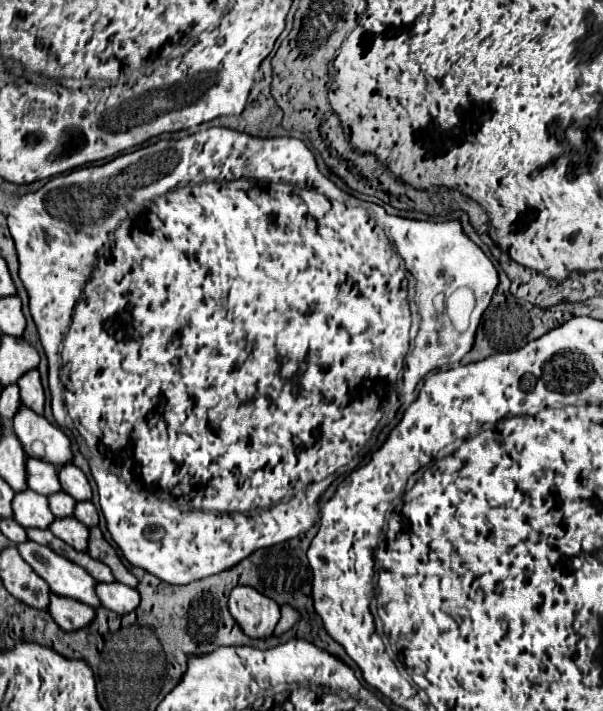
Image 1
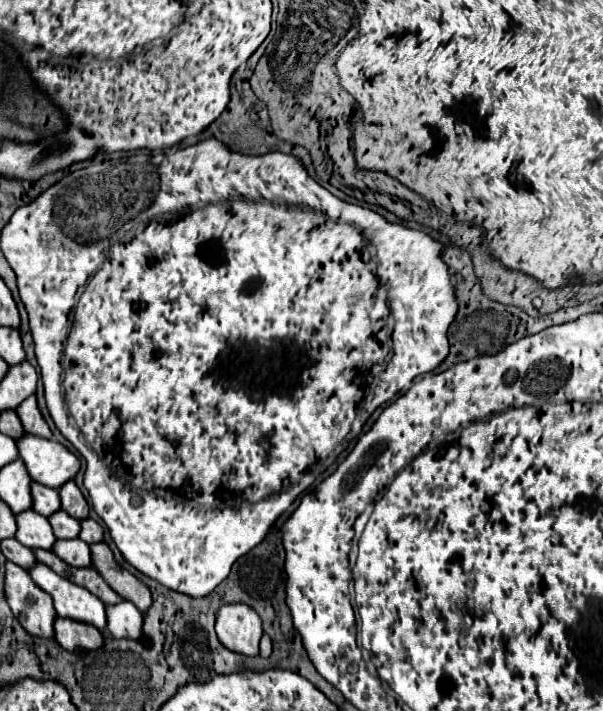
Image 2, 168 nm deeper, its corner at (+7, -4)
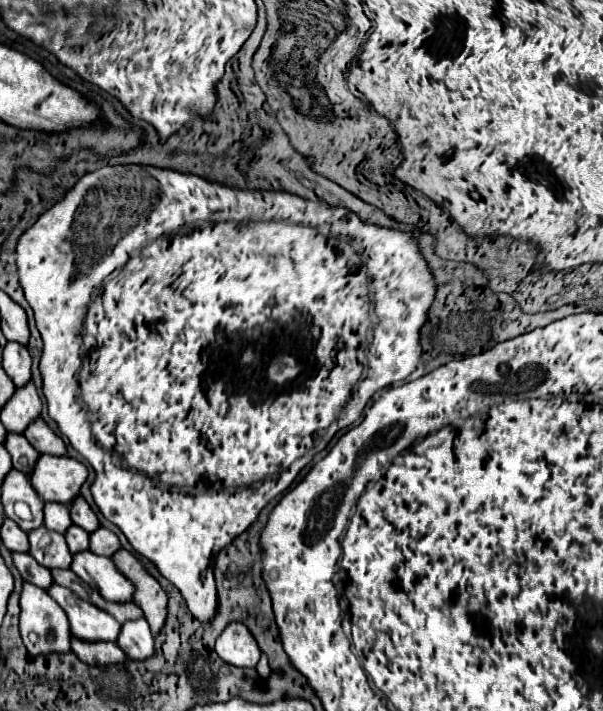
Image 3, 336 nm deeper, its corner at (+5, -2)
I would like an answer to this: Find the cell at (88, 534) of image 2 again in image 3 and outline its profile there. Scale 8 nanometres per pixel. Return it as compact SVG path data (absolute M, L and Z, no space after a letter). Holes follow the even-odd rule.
M103 526L99 530L95 530L89 536L89 540L91 540L91 552L95 552L99 556L113 556L121 548L119 538L111 530L107 530Z

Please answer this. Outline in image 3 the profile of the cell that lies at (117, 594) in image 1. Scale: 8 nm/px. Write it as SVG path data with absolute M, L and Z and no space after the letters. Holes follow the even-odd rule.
M145 618L125 622L121 626L117 644L131 660L147 660L155 656L155 640L151 636L151 630Z

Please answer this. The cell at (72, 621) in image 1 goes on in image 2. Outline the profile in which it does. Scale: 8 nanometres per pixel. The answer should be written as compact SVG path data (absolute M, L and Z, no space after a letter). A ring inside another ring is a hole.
M61 616L55 618L55 640L71 652L91 650L103 644L101 632L97 632L97 628L93 628L91 624L77 624L75 620L61 620Z

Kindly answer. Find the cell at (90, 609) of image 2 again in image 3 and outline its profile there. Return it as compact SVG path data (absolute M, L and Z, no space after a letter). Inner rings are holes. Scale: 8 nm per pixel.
M53 584L47 592L65 610L65 614L71 622L71 632L77 640L83 640L83 642L117 642L121 624L115 622L113 616L99 610L91 602L77 598L75 594L71 594L71 590L67 590L59 584Z

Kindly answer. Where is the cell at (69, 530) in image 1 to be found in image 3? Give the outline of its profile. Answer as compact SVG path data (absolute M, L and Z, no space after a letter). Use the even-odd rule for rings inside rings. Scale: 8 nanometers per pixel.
M91 550L73 556L71 570L91 588L99 590L109 602L131 602L135 586L119 572L115 562L107 556L97 556Z

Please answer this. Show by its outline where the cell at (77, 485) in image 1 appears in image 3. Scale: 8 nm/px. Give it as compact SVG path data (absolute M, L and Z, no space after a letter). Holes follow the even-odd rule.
M83 496L73 500L73 504L71 504L71 520L73 520L73 524L81 526L89 534L99 528L99 520L97 520L95 512L89 508L89 504L85 502Z

